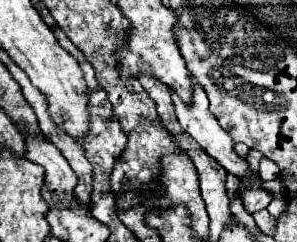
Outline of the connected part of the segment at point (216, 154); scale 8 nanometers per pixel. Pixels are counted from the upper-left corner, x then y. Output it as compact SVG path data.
M193 78L191 94L193 94L193 96L191 96L191 102L185 104L185 102L171 90L171 98L173 98L173 104L175 104L175 112L177 112L179 124L181 124L183 130L189 132L189 134L199 142L199 146L205 148L207 154L209 154L211 158L215 158L215 160L217 160L229 174L235 174L237 178L245 180L245 176L249 174L249 166L247 166L247 162L245 162L243 158L239 158L239 156L235 154L235 150L233 150L233 140L231 140L229 134L219 126L217 118L209 112L209 100L207 100L207 94L205 94L205 90L201 88L201 84L199 84L195 78Z

